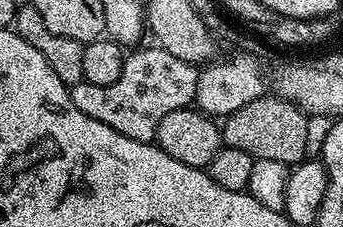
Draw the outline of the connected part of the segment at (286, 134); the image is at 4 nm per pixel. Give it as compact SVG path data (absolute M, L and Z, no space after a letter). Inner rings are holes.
M264 96L227 115L221 126L223 145L241 148L241 152L249 152L253 159L264 158L298 164L309 154L306 146L308 119L308 115L292 102L286 102L278 96Z

